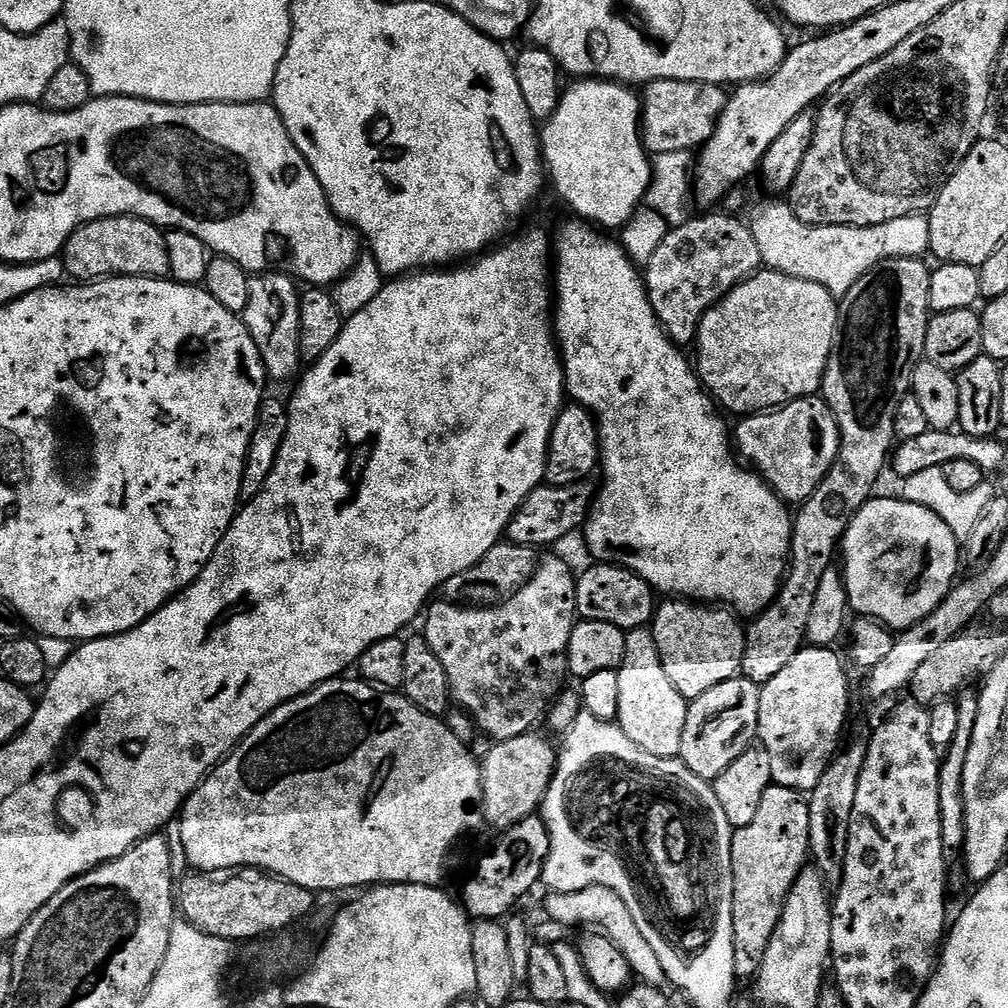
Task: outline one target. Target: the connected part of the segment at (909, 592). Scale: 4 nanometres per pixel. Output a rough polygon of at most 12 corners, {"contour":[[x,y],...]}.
{"contour":[[873,498],[842,541],[853,613],[903,630],[948,597],[938,514]]}

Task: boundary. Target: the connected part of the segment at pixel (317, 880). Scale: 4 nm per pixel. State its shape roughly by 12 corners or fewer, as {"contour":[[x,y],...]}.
{"contour":[[327,680],[178,816],[197,872],[443,885],[481,761]]}

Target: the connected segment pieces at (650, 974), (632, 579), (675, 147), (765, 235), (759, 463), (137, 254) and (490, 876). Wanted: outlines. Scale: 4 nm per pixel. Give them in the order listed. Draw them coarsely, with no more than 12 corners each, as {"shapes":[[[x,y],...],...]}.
{"shapes":[[[606,886],[548,892],[556,924],[603,932],[641,984],[668,984],[634,914]],[[619,564],[576,581],[576,615],[625,630],[651,625],[654,590]],[[655,80],[640,135],[653,157],[703,148],[727,87]],[[768,198],[750,227],[773,272],[843,298],[929,251],[927,215],[812,226]],[[819,395],[749,414],[735,451],[792,506],[840,449]],[[137,216],[84,224],[64,243],[76,282],[172,274],[165,233]],[[543,815],[503,829],[464,884],[473,921],[500,920],[548,861]]]}

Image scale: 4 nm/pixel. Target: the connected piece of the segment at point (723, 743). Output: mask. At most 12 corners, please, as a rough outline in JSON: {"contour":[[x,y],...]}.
{"contour":[[761,685],[691,701],[678,759],[714,782],[753,747]]}

